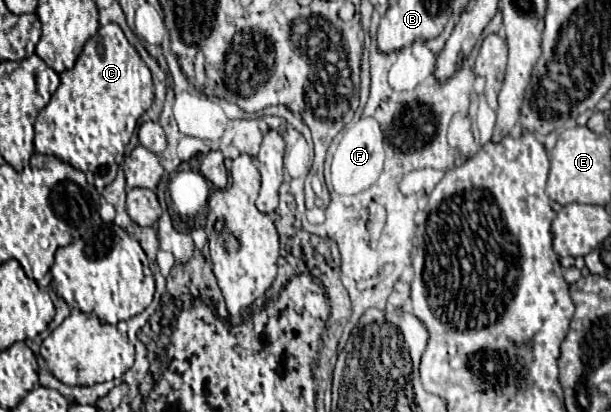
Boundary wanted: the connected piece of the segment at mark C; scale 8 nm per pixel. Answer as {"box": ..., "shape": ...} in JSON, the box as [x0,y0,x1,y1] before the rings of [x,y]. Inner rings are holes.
{"box":[34,24,152,192],"shape":[[[118,24],[100,26],[84,44],[74,68],[60,74],[56,94],[52,94],[52,100],[36,116],[34,150],[38,154],[54,154],[82,170],[88,182],[102,192],[116,178],[126,144],[152,100],[152,74],[136,48],[126,40]]]}

